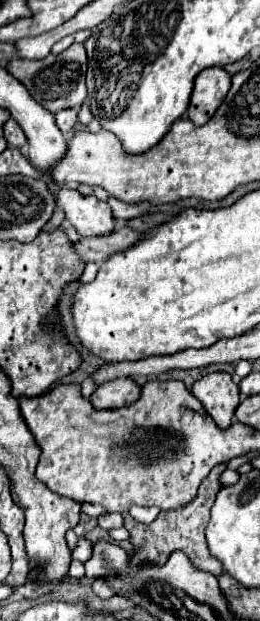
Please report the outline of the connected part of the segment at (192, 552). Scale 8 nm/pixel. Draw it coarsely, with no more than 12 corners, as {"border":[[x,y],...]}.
{"border":[[223,463],[183,507],[161,511],[149,525],[123,513],[133,563],[163,565],[183,551],[215,577],[205,527]]}

